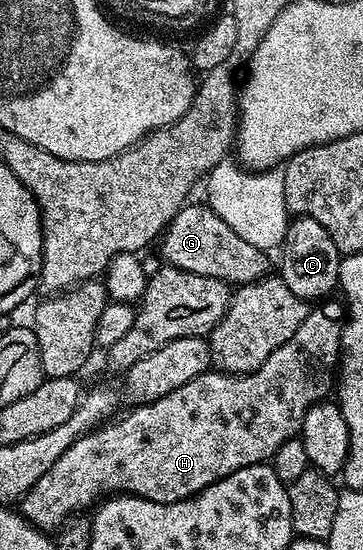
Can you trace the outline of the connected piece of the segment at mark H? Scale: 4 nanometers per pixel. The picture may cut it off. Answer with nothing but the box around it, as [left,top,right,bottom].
[17,310,342,533]

